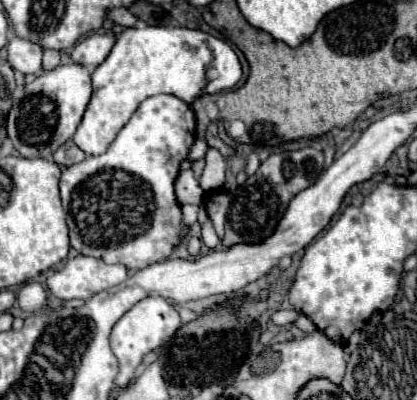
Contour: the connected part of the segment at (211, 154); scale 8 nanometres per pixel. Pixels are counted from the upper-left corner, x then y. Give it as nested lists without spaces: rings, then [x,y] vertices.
[[[209,147],[207,155],[205,155],[205,171],[199,179],[203,191],[217,191],[219,187],[225,185],[225,159],[223,155]]]

